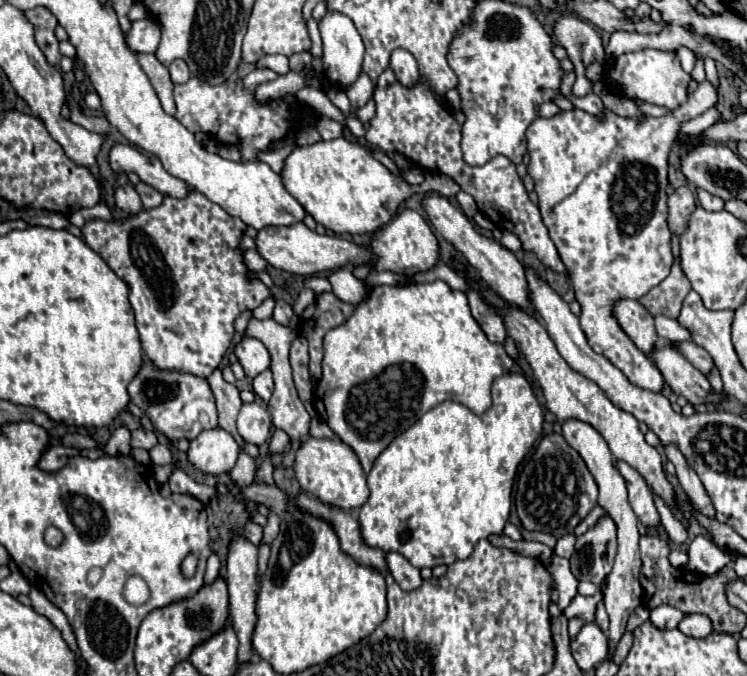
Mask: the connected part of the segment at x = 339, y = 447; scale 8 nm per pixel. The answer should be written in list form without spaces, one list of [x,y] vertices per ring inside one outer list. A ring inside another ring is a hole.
[[[308,438],[296,452],[293,470],[300,488],[316,496],[324,504],[338,506],[342,510],[352,510],[360,508],[364,500],[368,500],[366,474],[360,468],[360,462],[352,448],[348,448],[348,444],[344,444],[342,440]]]

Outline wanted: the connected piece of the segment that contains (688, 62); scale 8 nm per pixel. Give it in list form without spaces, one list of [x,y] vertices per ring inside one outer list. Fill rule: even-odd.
[[[678,48],[678,50],[676,50],[676,56],[678,56],[682,68],[684,68],[686,72],[692,72],[692,68],[694,68],[694,64],[696,64],[696,54],[694,54],[692,50],[688,50],[688,48]]]

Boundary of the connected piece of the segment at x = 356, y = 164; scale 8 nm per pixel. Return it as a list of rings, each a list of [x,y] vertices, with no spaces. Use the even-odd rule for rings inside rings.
[[[334,138],[334,140],[320,140],[310,146],[296,146],[284,160],[284,166],[280,170],[280,178],[284,188],[304,206],[304,210],[324,228],[334,230],[336,234],[372,234],[380,230],[384,224],[388,224],[406,198],[410,198],[418,186],[410,186],[406,180],[390,174],[386,166],[382,166],[372,154],[354,144],[346,138]]]

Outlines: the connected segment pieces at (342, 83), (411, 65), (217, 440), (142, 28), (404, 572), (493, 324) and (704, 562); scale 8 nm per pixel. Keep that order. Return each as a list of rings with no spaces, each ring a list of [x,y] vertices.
[[[326,12],[326,16],[320,22],[320,34],[324,42],[324,74],[330,80],[330,84],[336,84],[340,88],[352,86],[358,76],[362,74],[362,56],[364,56],[364,44],[360,40],[360,34],[356,32],[352,20],[348,16],[340,16],[338,12]]]
[[[402,48],[394,50],[390,56],[390,70],[396,74],[398,82],[406,88],[418,84],[420,76],[418,76],[418,64],[414,60],[414,56],[410,52],[404,52]]]
[[[214,428],[200,432],[200,436],[190,442],[186,454],[196,470],[210,476],[222,476],[234,468],[238,460],[238,444],[230,432]]]
[[[144,18],[138,22],[132,22],[132,28],[126,36],[126,44],[134,52],[156,52],[160,44],[160,24],[156,18]]]
[[[388,554],[386,556],[386,560],[388,560],[388,570],[390,570],[390,574],[394,576],[394,580],[398,582],[398,586],[402,588],[402,590],[416,590],[416,588],[420,588],[422,586],[422,576],[420,576],[420,570],[418,568],[414,568],[404,556],[400,556],[400,554]]]
[[[466,290],[464,294],[468,298],[470,312],[472,312],[474,320],[480,324],[480,328],[484,330],[484,334],[488,336],[488,340],[504,344],[506,330],[504,330],[504,324],[502,324],[500,316],[486,302],[482,302],[482,298],[480,298],[480,294],[476,290]]]
[[[696,536],[692,540],[686,564],[690,572],[696,572],[700,576],[712,576],[716,570],[724,568],[726,564],[730,564],[730,556],[722,548],[718,548],[712,540],[706,540],[704,536]]]

